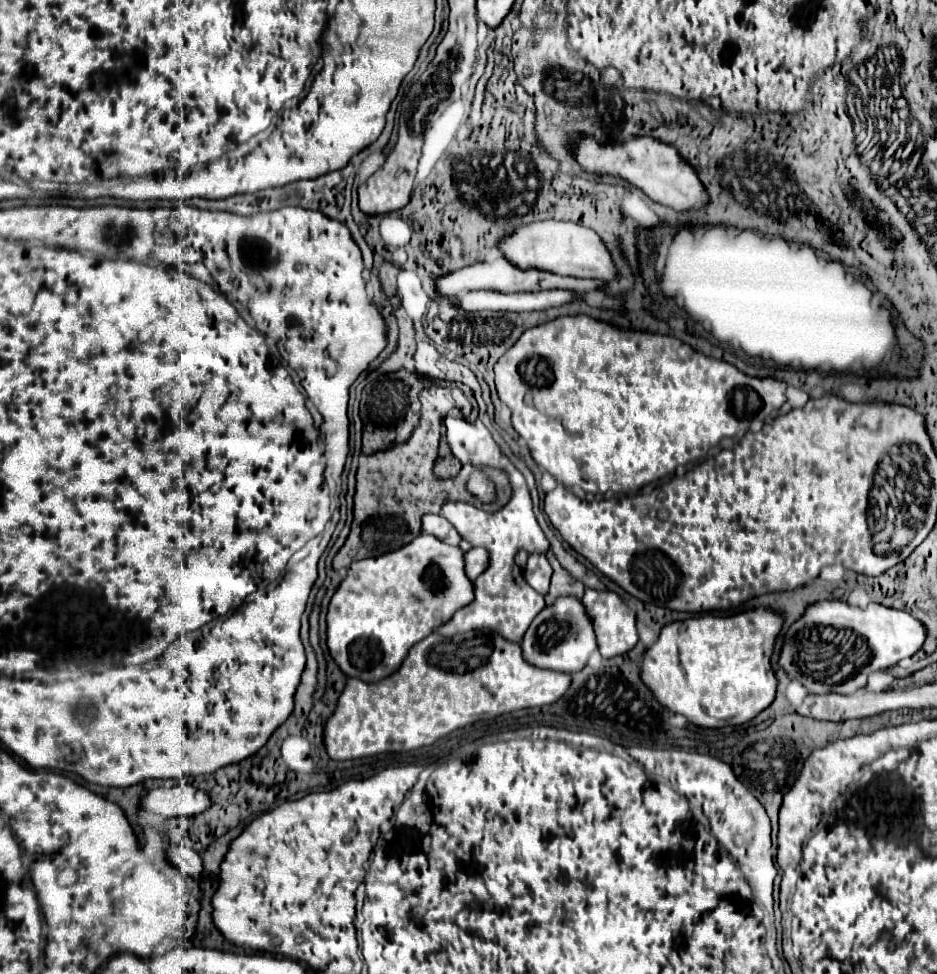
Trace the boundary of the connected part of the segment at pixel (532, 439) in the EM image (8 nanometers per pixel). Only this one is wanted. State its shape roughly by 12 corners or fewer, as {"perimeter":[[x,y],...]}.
{"perimeter":[[585,314],[495,364],[533,460],[628,493],[787,384]]}

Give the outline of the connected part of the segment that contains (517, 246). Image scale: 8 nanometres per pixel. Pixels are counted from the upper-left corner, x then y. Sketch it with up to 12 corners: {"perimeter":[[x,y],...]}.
{"perimeter":[[533,222],[497,244],[521,270],[611,280],[601,238],[575,222]]}

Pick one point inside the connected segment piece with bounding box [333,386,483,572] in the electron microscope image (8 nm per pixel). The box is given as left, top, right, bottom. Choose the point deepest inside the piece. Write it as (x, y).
(395, 488)

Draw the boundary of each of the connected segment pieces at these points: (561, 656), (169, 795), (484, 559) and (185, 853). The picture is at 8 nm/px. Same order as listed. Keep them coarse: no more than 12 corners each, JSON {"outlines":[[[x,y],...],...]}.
{"outlines":[[[557,598],[521,640],[537,668],[579,672],[597,650],[579,600]],[[185,782],[151,790],[143,810],[165,818],[197,816],[211,806],[207,792]],[[485,548],[467,552],[467,576],[475,580],[489,566]],[[173,846],[171,860],[185,876],[201,878],[203,860],[195,850]]]}

